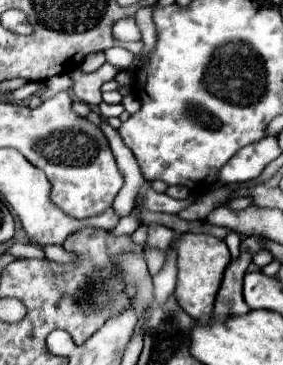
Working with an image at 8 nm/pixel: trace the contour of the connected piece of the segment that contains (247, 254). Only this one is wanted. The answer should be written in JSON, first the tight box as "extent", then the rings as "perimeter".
{"extent":[215,236,261,316],"perimeter":[[[249,236],[241,242],[239,246],[239,258],[233,258],[231,264],[227,266],[225,274],[223,274],[223,282],[221,288],[217,292],[217,300],[215,300],[215,316],[231,316],[231,314],[245,314],[249,312],[249,306],[243,300],[241,294],[241,286],[243,286],[243,276],[247,266],[251,264],[251,258],[257,250],[261,250],[261,238],[257,236]]]}

